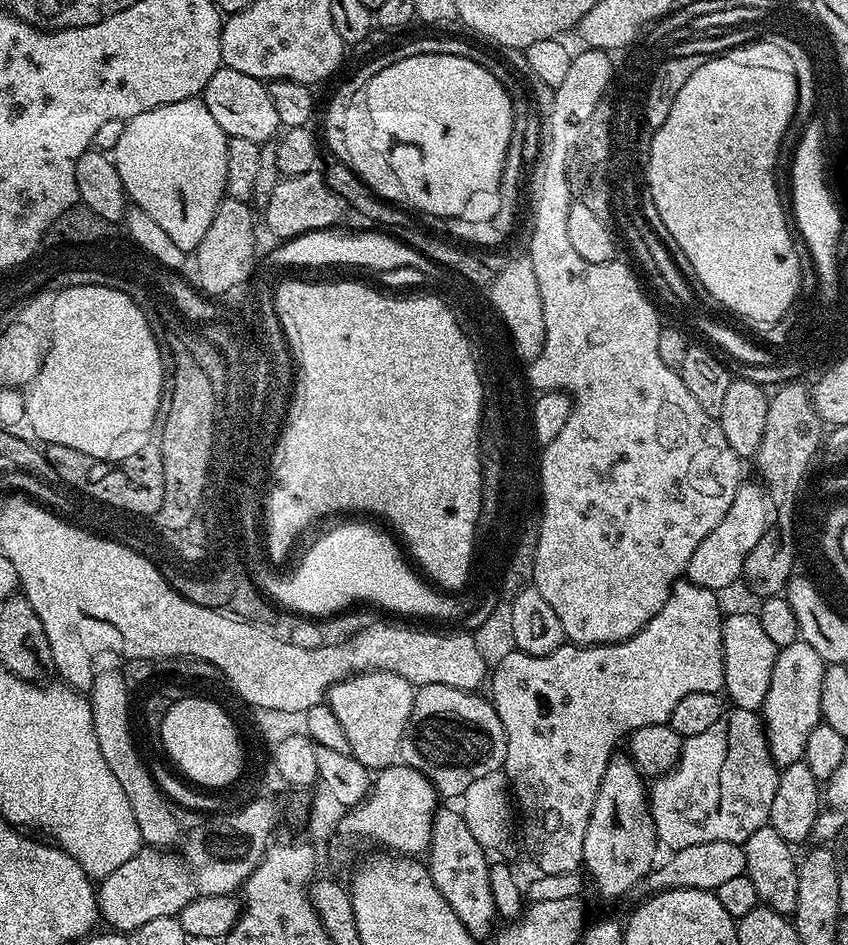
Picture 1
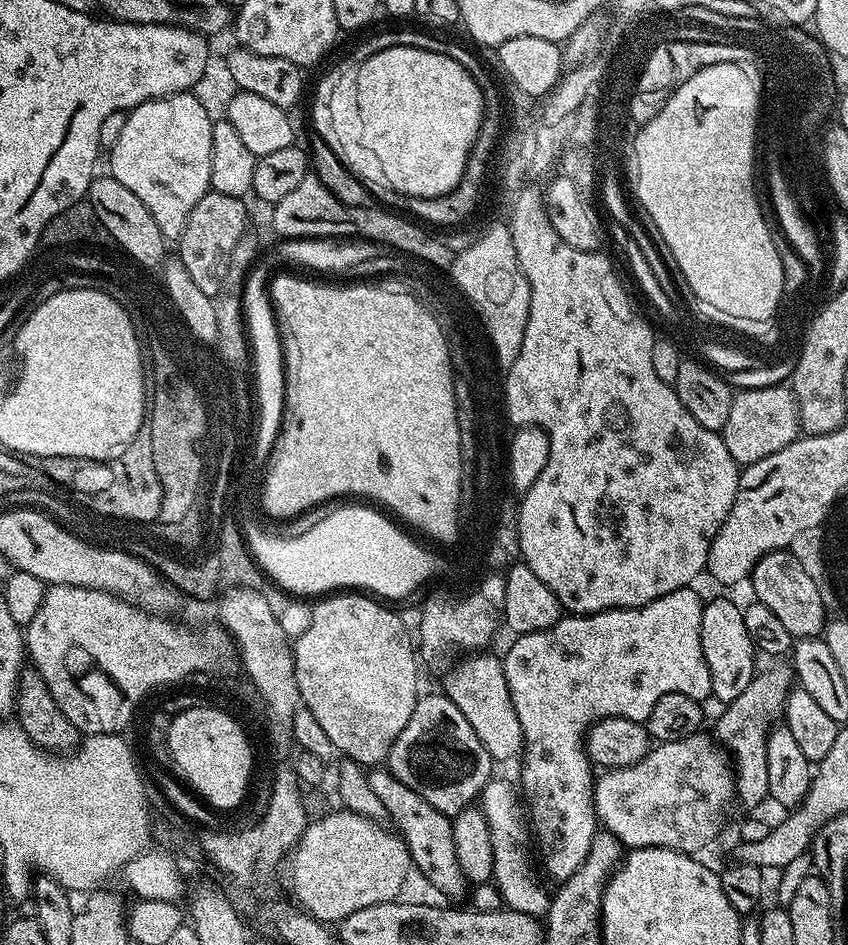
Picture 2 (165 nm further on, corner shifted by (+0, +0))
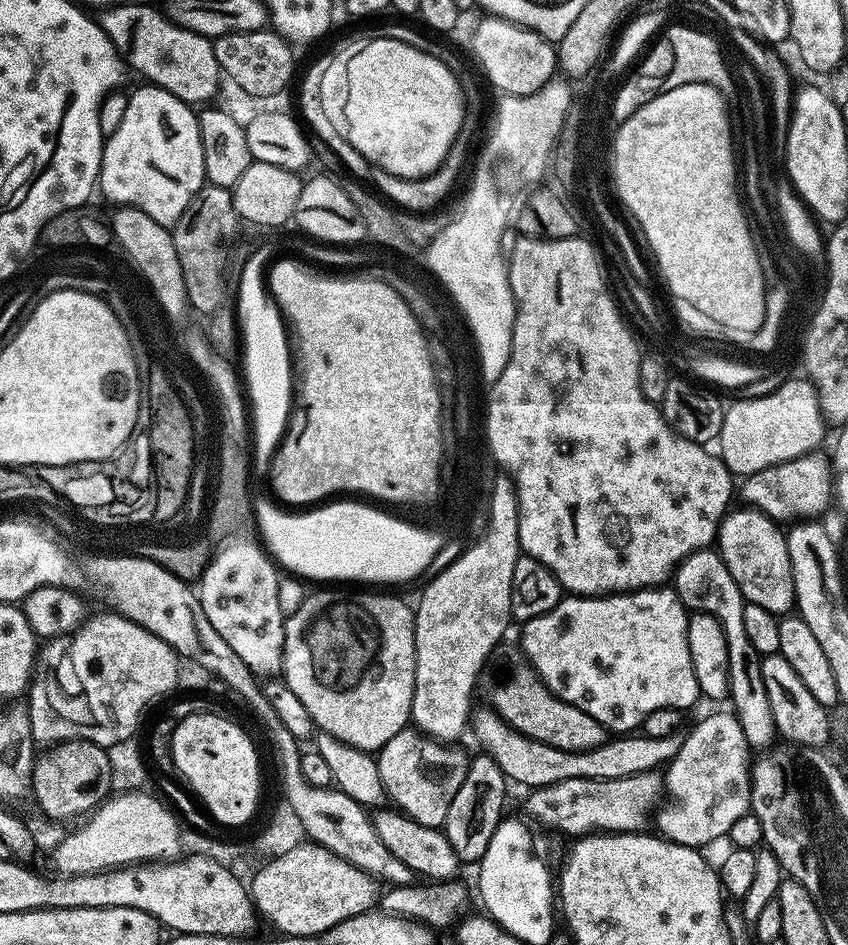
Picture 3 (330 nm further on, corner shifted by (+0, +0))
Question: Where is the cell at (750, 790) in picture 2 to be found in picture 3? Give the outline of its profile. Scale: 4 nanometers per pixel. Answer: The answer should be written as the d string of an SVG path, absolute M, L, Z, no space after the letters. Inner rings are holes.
M731 711L716 712L698 721L696 729L685 735L682 750L678 750L663 773L662 788L669 800L664 805L661 803L655 813L655 831L687 848L700 850L705 847L703 844L723 841L730 826L738 818L749 815L752 806L750 749L746 734L742 734L742 726Z

